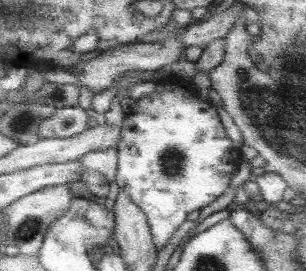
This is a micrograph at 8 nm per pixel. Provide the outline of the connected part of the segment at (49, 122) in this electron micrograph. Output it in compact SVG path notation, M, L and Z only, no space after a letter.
M59 108L39 124L41 140L67 140L89 130L91 116L83 108Z

